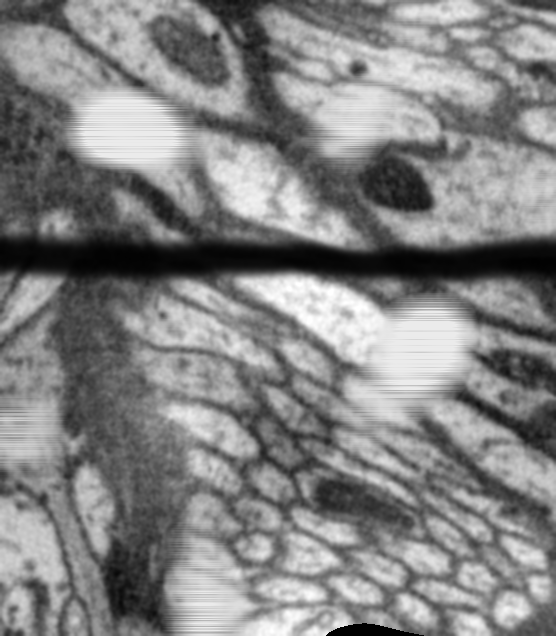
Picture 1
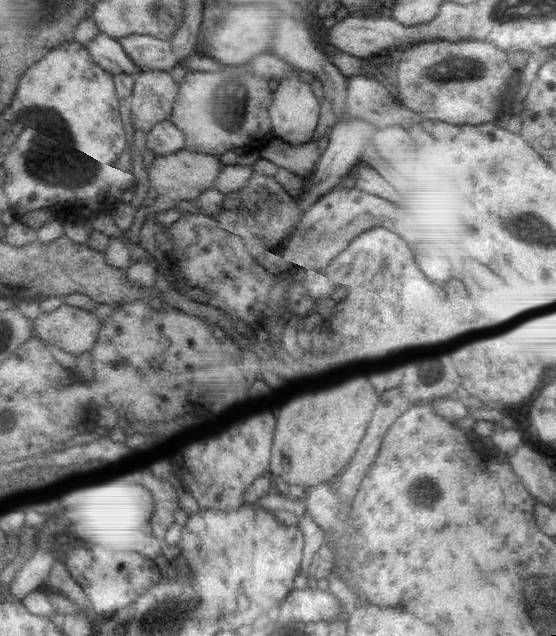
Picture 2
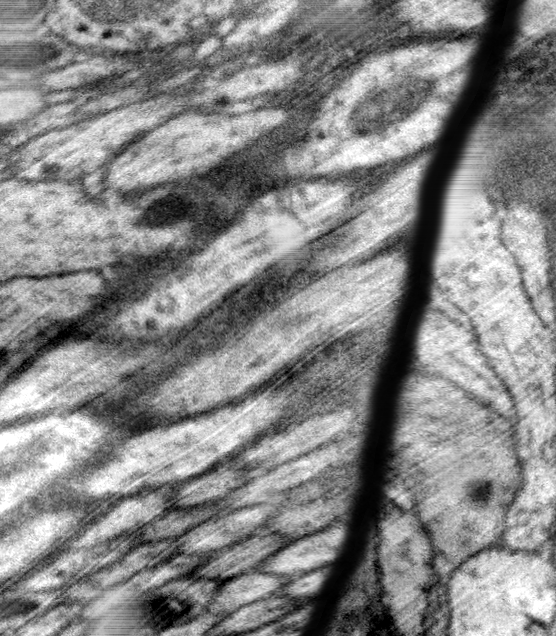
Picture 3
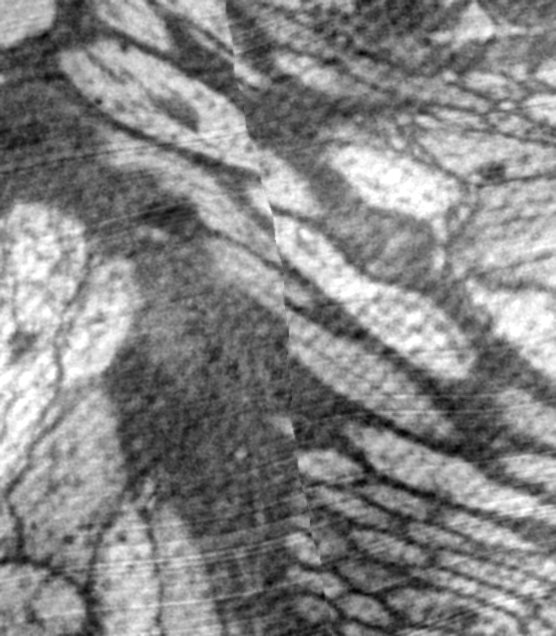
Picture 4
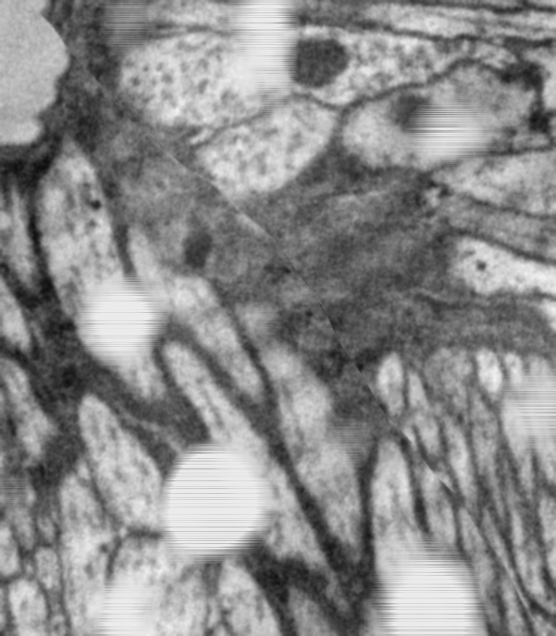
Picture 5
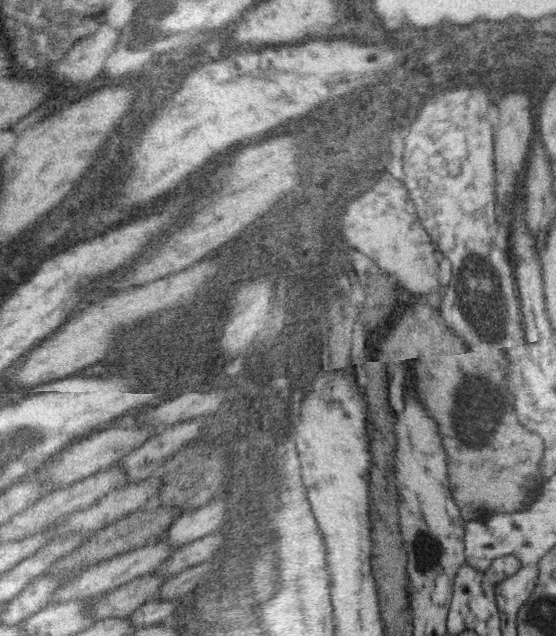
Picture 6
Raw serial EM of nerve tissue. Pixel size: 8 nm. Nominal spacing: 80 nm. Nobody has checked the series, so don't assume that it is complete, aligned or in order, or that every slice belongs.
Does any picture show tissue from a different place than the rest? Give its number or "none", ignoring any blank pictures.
2

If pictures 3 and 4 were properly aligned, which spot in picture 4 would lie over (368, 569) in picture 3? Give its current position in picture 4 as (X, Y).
(165, 595)

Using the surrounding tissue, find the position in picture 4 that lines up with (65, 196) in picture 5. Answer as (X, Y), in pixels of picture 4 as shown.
(125, 77)

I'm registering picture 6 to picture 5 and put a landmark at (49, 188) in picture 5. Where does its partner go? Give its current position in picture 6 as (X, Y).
(370, 42)

